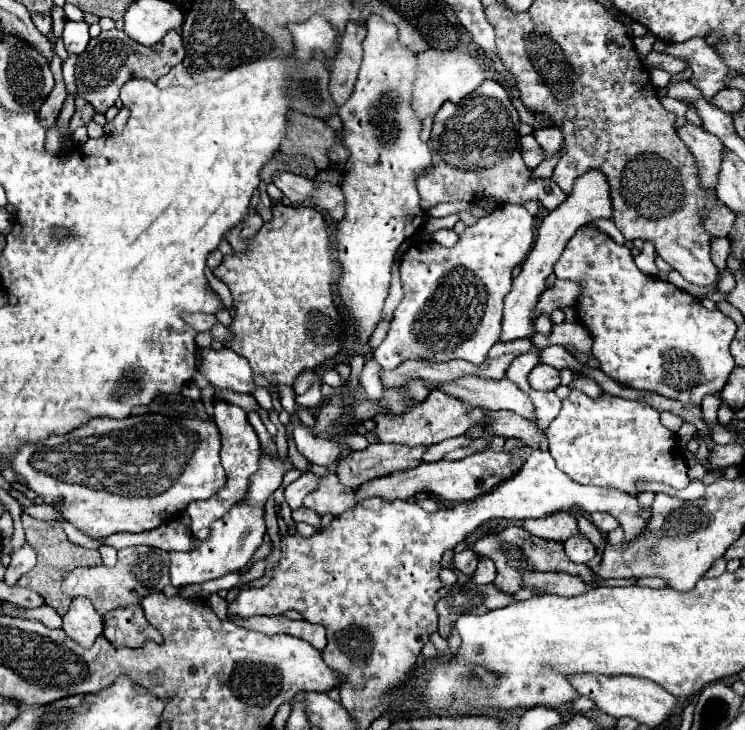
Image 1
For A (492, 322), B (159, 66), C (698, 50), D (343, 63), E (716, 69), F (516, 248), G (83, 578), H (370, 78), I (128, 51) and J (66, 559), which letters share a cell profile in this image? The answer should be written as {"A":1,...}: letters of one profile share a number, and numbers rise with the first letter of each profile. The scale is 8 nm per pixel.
{"A":1,"B":2,"C":3,"D":4,"E":3,"F":1,"G":5,"H":6,"I":2,"J":7}

